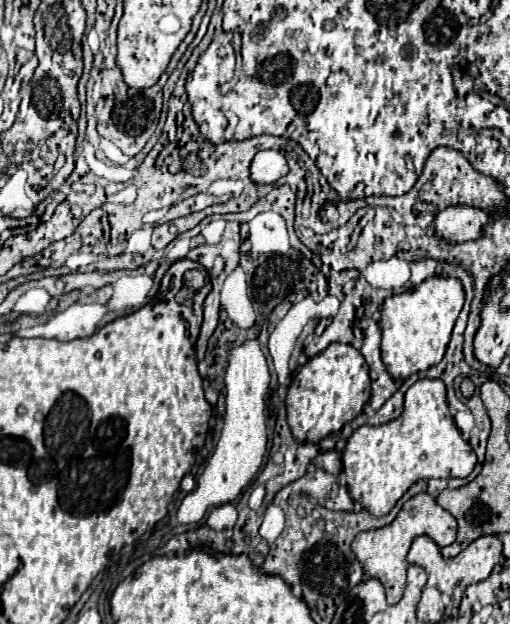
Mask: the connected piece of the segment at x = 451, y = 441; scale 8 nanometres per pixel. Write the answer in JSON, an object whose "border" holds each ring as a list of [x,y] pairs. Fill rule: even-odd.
{"border":[[[418,379],[406,391],[404,411],[398,419],[378,427],[358,427],[342,453],[342,471],[350,497],[376,517],[386,515],[418,479],[466,477],[474,465],[476,453],[462,439],[448,413],[446,387],[440,379]]]}

